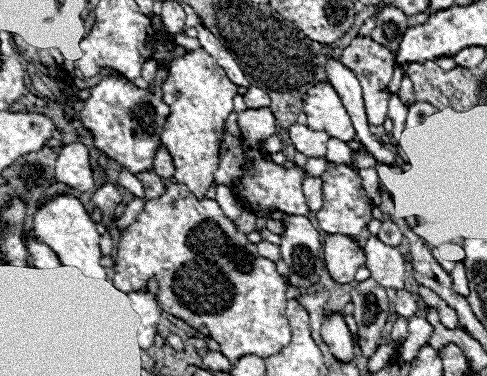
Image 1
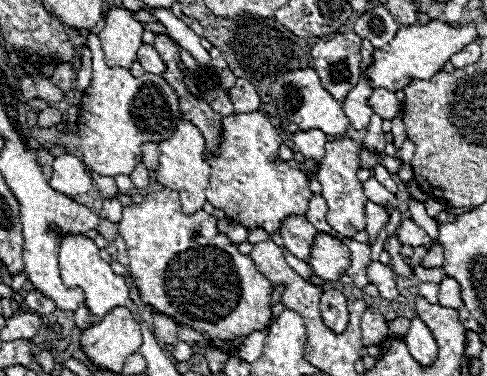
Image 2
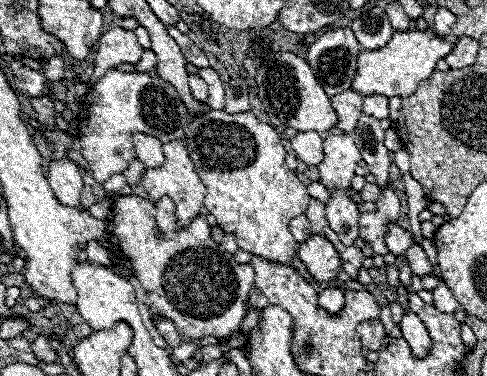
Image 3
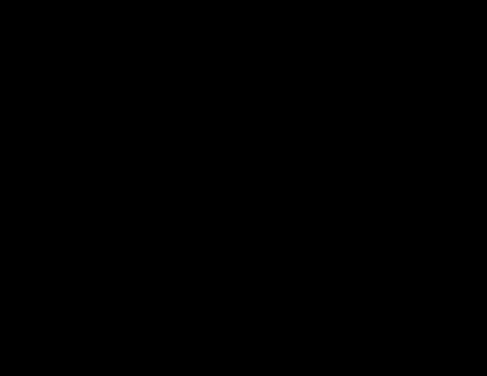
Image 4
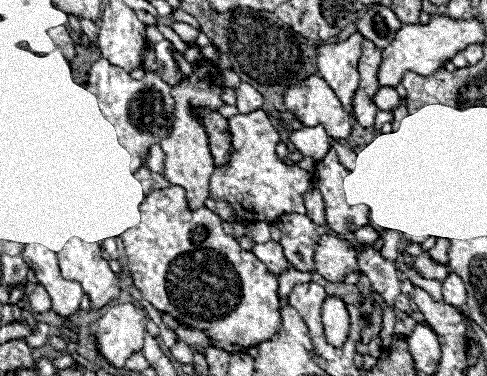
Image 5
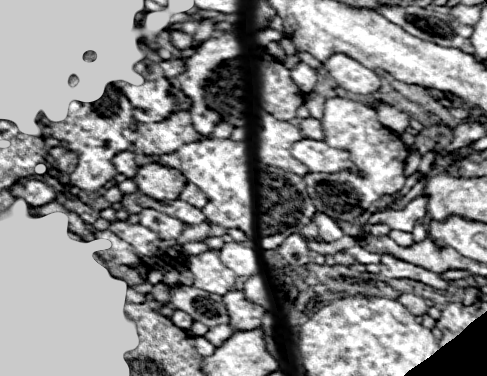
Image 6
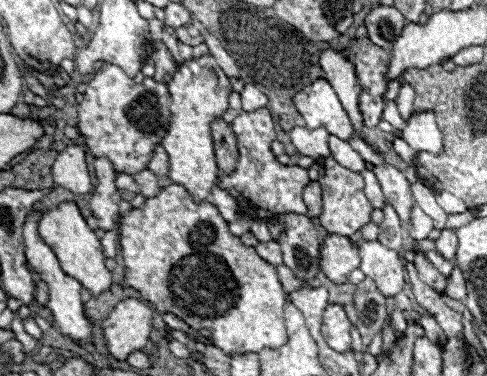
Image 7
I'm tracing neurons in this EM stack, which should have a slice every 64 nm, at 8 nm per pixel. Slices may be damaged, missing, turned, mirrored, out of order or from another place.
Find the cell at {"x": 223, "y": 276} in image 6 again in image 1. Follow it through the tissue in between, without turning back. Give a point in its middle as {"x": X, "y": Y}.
{"x": 346, "y": 212}

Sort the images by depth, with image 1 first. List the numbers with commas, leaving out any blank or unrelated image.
1, 7, 5, 2, 3, 6

